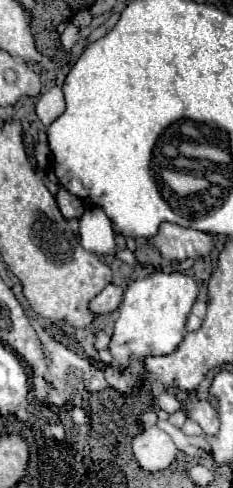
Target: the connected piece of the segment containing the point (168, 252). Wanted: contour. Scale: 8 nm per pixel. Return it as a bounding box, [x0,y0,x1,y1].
[149,222,213,262]

